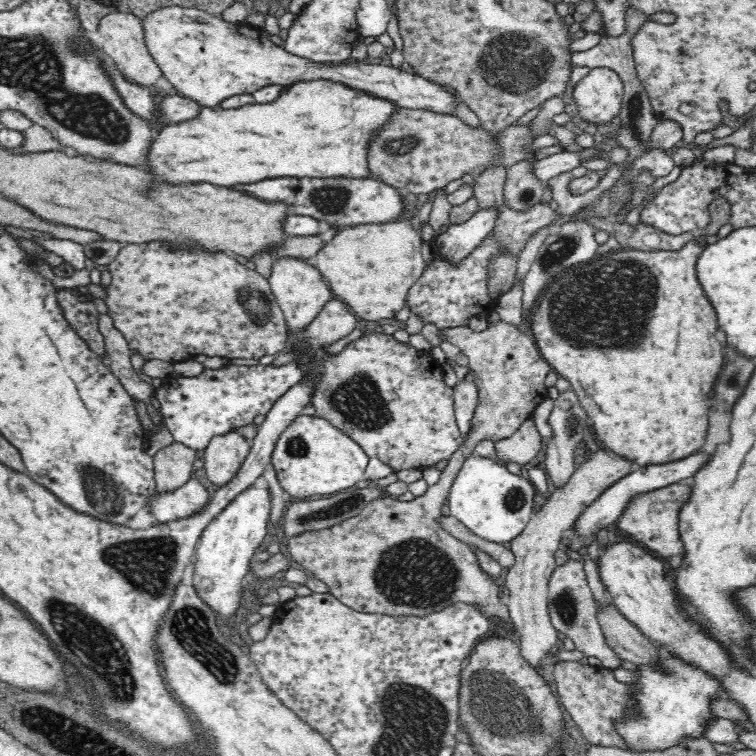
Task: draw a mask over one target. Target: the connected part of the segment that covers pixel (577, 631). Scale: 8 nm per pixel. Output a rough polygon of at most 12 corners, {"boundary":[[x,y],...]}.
{"boundary":[[569,558],[547,586],[556,630],[585,657],[621,670],[596,620],[584,563]]}

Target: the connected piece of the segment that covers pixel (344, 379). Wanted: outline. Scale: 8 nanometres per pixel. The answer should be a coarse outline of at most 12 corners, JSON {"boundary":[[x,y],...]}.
{"boundary":[[368,332],[319,368],[316,417],[398,470],[463,441],[429,353]]}

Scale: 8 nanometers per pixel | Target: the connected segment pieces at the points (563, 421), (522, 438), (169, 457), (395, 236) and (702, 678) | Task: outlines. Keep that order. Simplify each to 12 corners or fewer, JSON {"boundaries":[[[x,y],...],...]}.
{"boundaries":[[[571,389],[555,395],[545,456],[551,492],[576,472],[588,415]],[[534,419],[494,442],[496,461],[524,465],[538,454],[542,436]],[[174,441],[153,456],[156,494],[192,478],[196,449]],[[410,220],[342,228],[316,253],[364,320],[392,318],[425,267]],[[676,653],[636,663],[623,717],[630,751],[706,738],[722,679]]]}

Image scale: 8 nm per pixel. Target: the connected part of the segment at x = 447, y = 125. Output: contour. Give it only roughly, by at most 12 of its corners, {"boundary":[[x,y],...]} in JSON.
{"boundary":[[396,107],[370,136],[374,178],[420,196],[534,155],[456,115]]}

